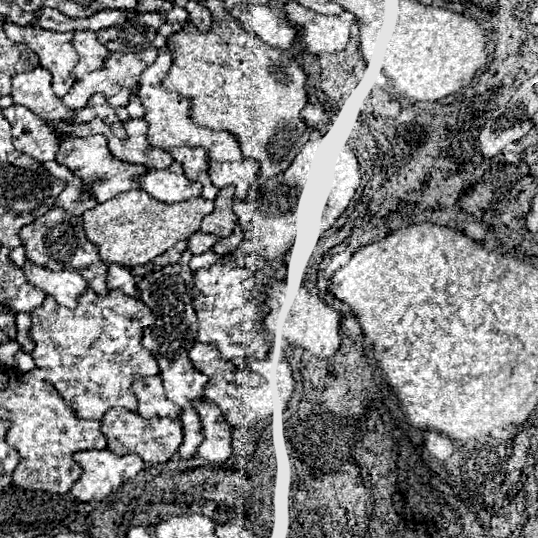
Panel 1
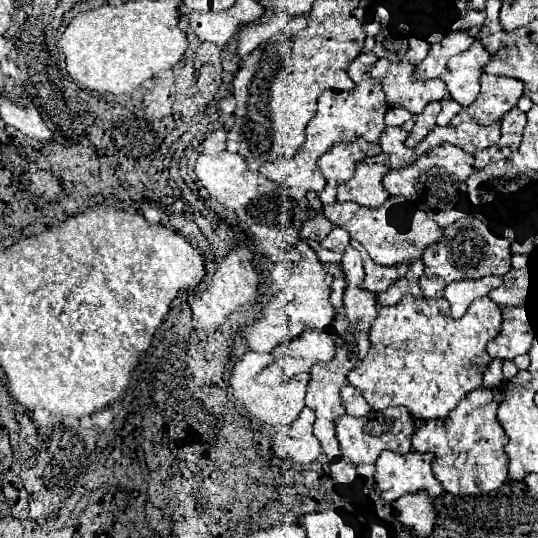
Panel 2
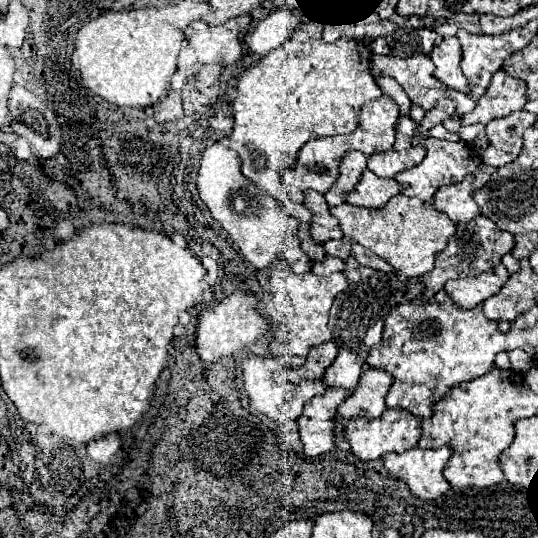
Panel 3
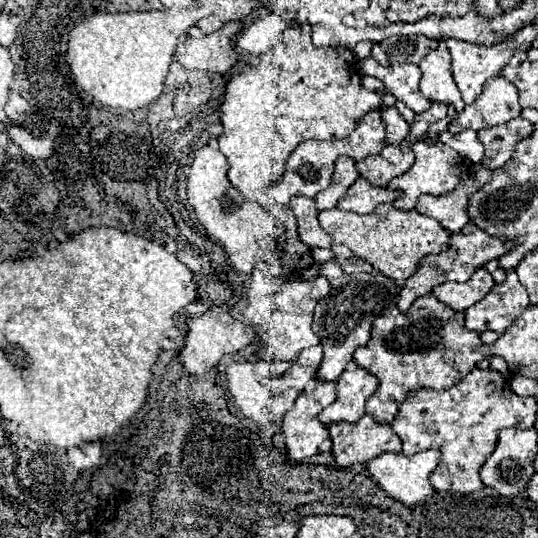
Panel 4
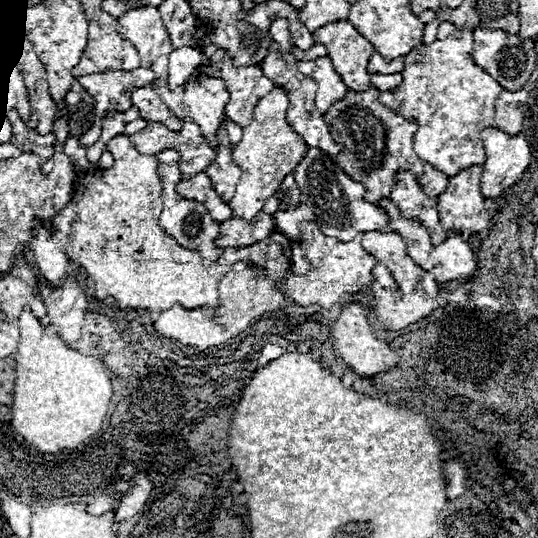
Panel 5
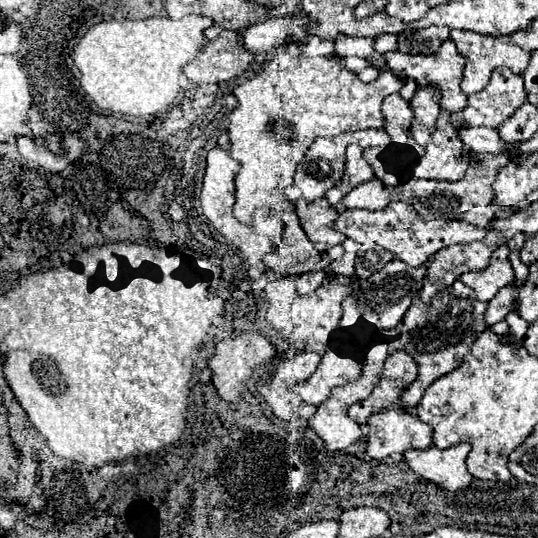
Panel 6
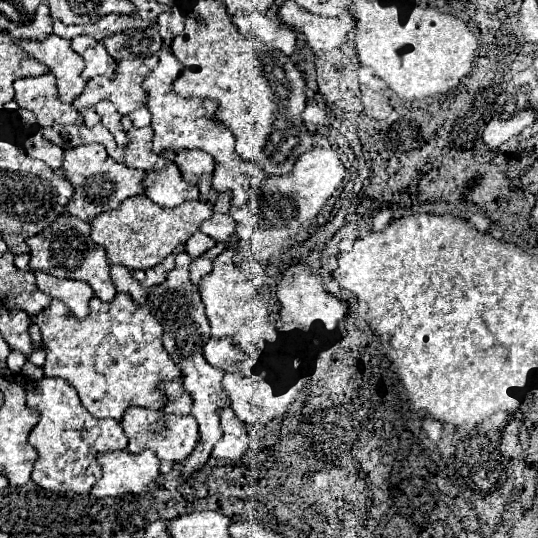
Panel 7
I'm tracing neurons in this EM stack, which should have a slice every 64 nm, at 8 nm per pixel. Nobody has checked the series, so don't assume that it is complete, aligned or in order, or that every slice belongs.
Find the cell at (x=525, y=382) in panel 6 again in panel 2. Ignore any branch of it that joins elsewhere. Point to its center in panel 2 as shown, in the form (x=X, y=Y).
(x=468, y=445)

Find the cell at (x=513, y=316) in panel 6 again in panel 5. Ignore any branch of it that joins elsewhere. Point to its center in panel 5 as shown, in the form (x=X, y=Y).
(x=377, y=63)

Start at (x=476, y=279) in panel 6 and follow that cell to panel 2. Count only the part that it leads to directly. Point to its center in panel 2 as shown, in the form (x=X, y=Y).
(x=460, y=294)

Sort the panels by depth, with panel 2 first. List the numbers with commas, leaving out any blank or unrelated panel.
2, 7, 1, 3, 4, 5, 6

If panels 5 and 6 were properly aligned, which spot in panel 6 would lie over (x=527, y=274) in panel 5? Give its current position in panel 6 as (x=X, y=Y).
(x=327, y=506)

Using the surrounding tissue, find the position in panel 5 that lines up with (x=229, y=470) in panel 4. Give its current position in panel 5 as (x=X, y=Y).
(x=478, y=340)

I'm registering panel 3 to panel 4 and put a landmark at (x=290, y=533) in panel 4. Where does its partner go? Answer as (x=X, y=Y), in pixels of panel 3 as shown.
(x=311, y=530)

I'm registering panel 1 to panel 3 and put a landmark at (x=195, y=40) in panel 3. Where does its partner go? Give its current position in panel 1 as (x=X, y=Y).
(x=345, y=35)

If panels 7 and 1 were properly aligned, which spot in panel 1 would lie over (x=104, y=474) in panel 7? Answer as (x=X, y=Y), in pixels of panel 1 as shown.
(x=86, y=476)

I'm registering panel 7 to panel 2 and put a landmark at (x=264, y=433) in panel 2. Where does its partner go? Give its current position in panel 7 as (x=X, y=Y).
(x=273, y=433)

